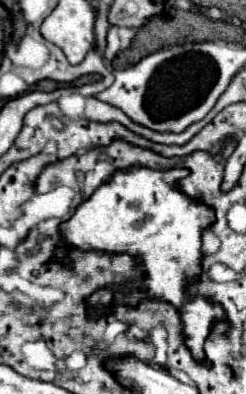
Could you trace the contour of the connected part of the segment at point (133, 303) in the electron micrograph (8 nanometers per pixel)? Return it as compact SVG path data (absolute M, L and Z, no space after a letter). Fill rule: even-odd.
M132 167L132 171L116 171L108 183L102 183L76 207L68 221L60 223L60 235L64 235L68 247L138 257L136 289L122 293L120 303L128 307L138 307L146 299L172 303L180 313L186 347L198 363L204 363L202 345L208 339L210 329L216 323L226 321L226 315L220 303L202 295L190 295L186 287L200 281L204 259L202 233L216 221L214 207L208 207L206 203L200 203L200 199L192 199L178 189L178 181L188 175L190 169L186 167L168 171Z

